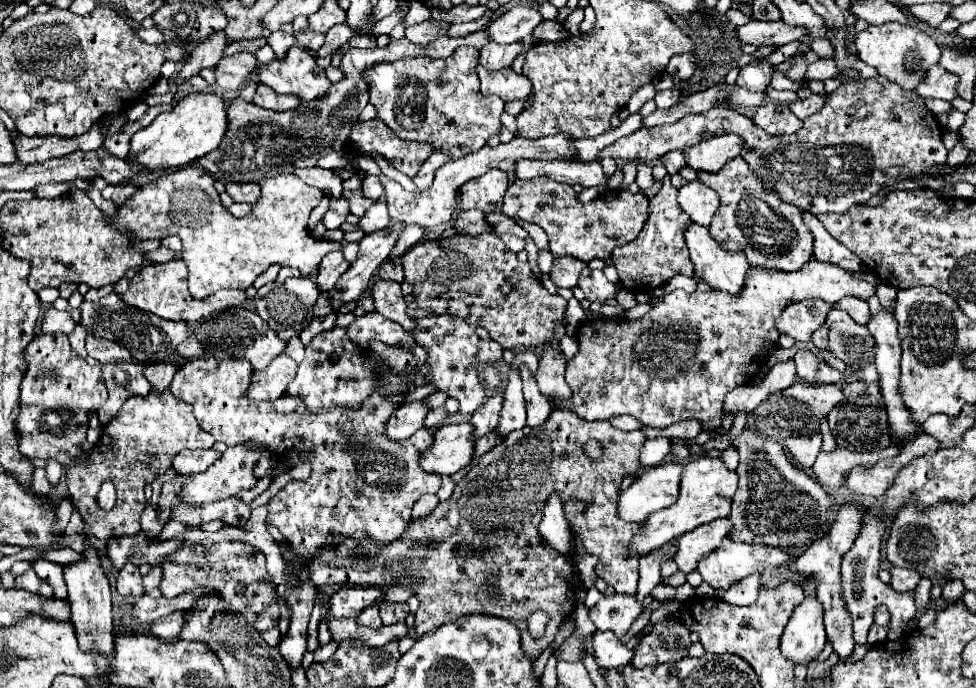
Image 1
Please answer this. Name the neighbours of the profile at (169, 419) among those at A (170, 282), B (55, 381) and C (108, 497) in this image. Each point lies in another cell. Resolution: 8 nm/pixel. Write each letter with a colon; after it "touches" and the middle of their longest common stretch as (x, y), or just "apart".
A: apart
B: touches (73, 458)
C: touches (98, 495)

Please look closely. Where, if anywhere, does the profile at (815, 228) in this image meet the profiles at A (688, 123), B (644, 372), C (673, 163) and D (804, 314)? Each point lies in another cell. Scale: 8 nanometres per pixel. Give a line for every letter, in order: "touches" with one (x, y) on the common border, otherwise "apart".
A: touches (810, 213)
B: touches (831, 263)
C: apart
D: apart

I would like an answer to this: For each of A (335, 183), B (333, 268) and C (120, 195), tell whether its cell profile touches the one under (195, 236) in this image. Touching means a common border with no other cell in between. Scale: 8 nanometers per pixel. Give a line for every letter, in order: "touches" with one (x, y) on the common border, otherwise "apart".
A: touches (305, 182)
B: touches (323, 258)
C: touches (128, 197)

